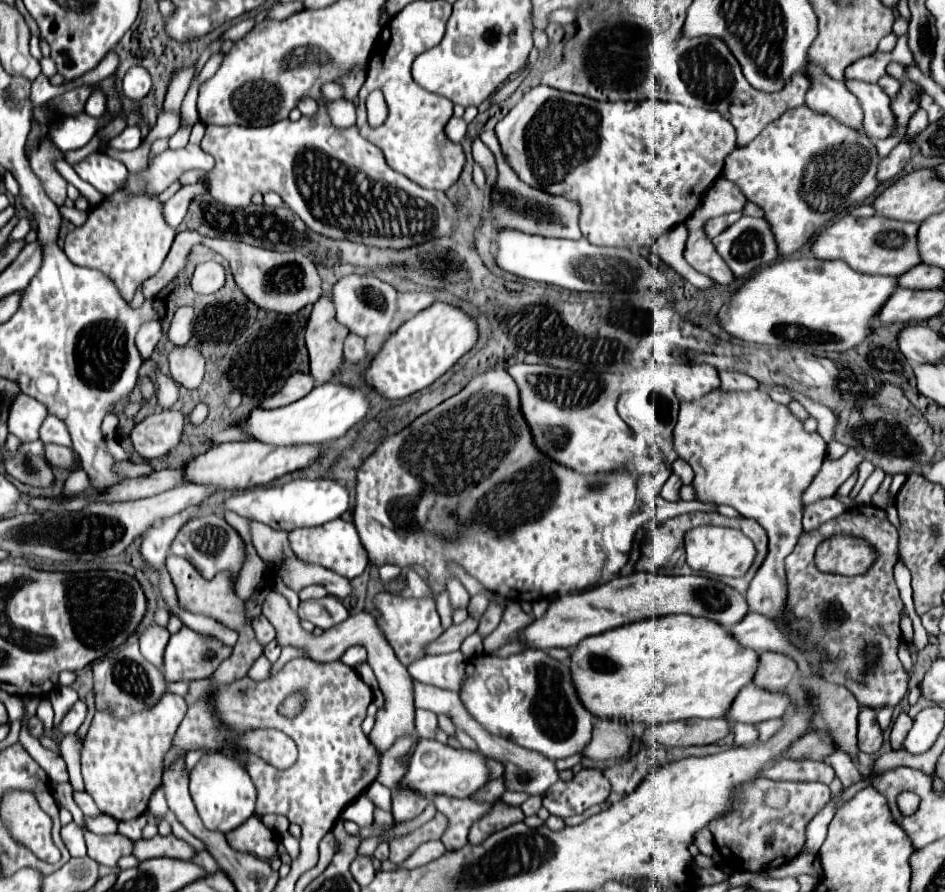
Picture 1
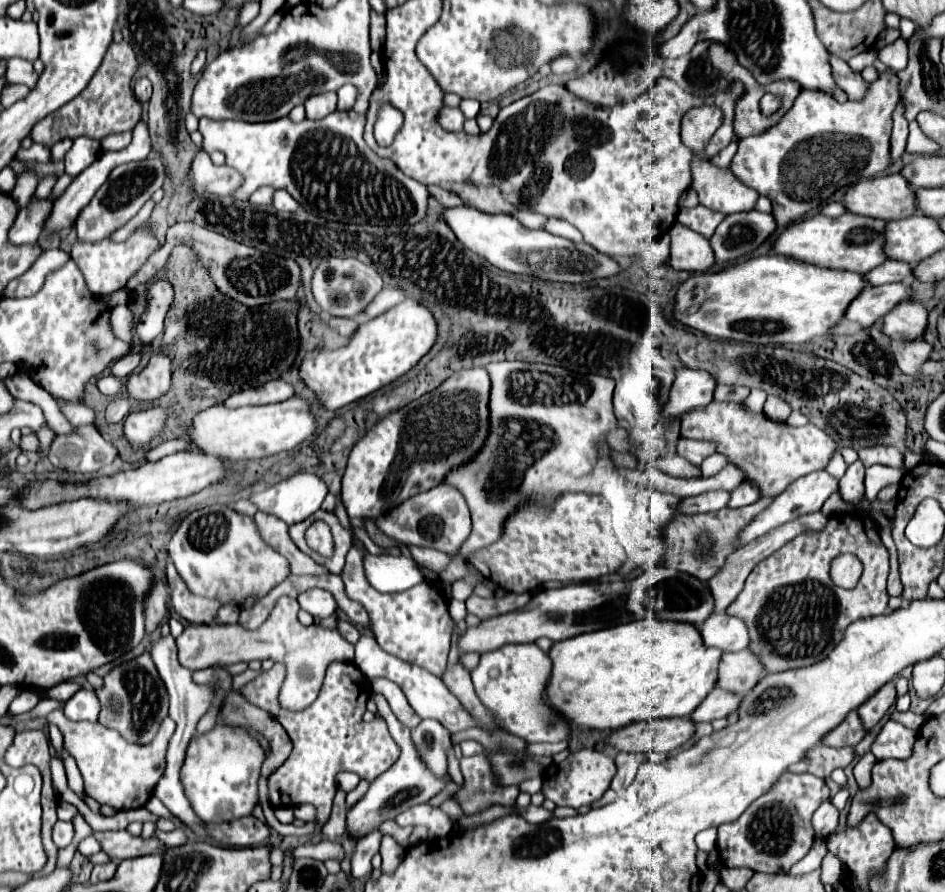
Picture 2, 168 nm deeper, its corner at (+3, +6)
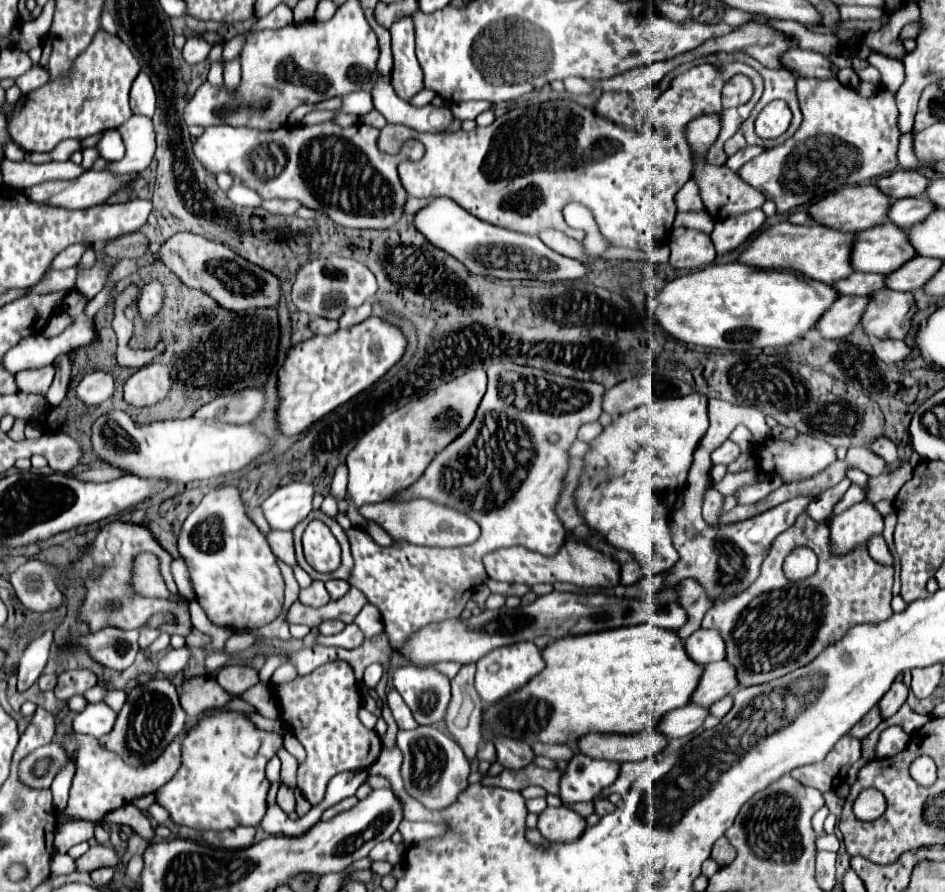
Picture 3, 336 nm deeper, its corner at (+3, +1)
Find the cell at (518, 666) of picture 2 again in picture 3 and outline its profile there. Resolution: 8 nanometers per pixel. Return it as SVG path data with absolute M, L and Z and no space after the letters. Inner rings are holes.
M521 641L507 647L499 647L477 661L477 673L475 673L475 689L483 699L483 705L491 705L503 695L509 695L511 691L517 691L523 683L527 683L531 677L535 677L539 671L543 671L545 661L541 657L541 651L533 641Z

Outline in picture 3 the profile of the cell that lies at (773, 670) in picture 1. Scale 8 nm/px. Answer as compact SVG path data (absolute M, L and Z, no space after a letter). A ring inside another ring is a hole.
M727 661L707 663L703 667L699 687L691 695L691 703L709 707L721 697L733 693L737 687L739 685L735 683L735 671L731 671L731 665Z

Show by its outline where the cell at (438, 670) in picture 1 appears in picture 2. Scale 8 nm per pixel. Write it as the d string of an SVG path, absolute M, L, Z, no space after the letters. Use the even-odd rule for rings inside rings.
M457 660L455 664L447 664L445 672L441 674L441 680L459 698L459 702L465 706L465 710L473 714L473 718L479 718L481 722L487 722L487 726L491 726L491 730L497 730L495 722L491 722L491 714L487 714L487 710L483 710L483 704L479 702L473 682L471 682L471 674L461 664L461 660Z

